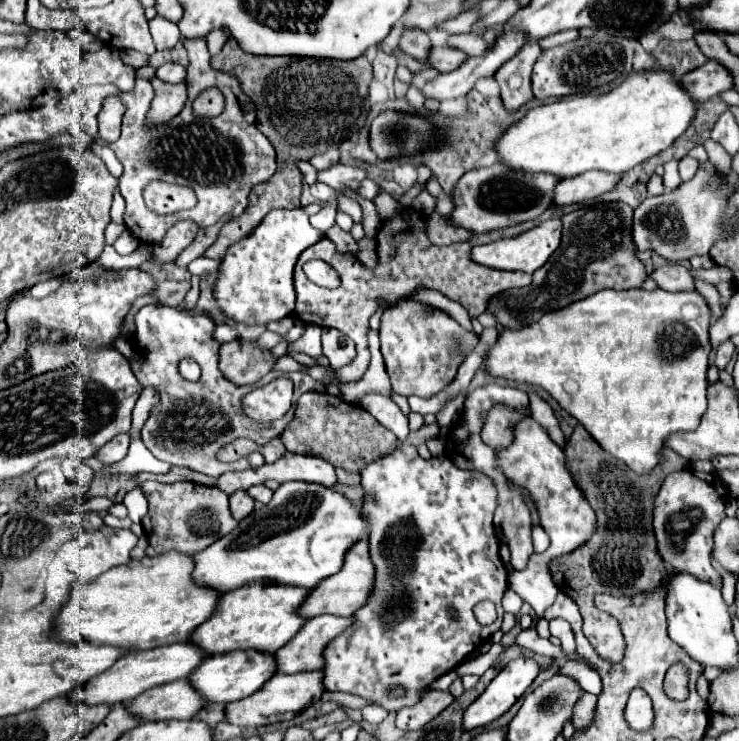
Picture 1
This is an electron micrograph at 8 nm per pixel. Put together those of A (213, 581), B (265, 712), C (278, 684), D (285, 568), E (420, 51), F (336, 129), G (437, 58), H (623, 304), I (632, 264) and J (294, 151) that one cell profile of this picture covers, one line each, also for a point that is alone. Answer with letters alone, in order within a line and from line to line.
A D
B C
E
F J
G
H
I

